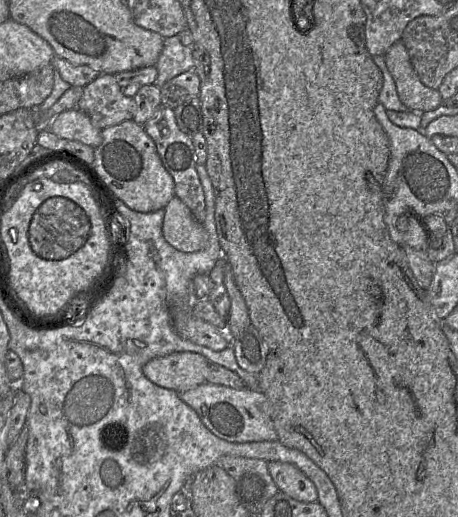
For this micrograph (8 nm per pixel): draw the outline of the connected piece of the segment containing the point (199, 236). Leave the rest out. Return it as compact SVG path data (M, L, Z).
M173 197L163 210L162 234L171 246L184 253L198 252L206 248L206 230L178 197Z

